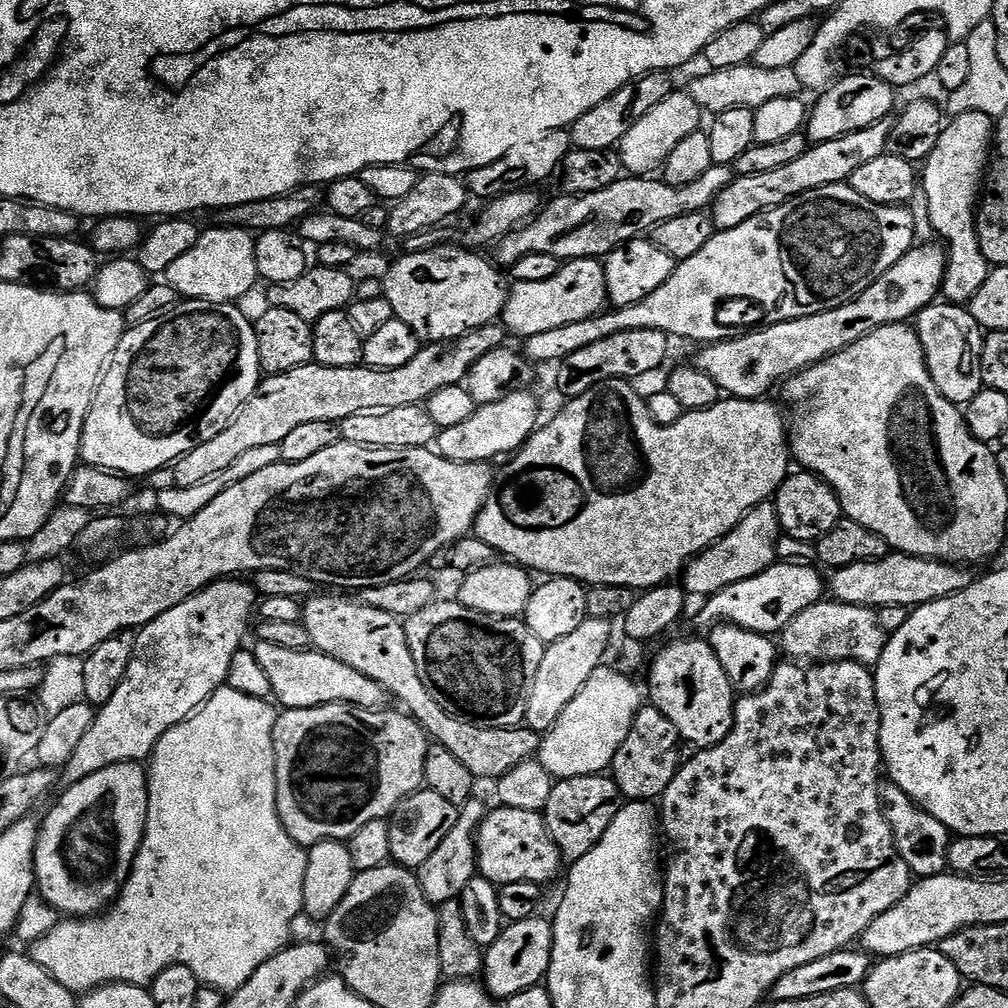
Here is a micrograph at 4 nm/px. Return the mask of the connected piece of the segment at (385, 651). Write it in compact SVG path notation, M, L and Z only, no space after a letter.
M313 594L303 601L304 618L302 622L306 626L306 630L310 630L312 648L342 662L342 666L350 666L350 670L358 670L358 674L366 674L366 678L382 685L385 693L392 695L393 692L405 704L401 705L424 727L424 731L428 733L429 737L435 743L446 746L446 750L450 750L450 754L455 754L467 766L470 774L476 776L477 781L500 779L514 766L533 759L539 753L542 736L537 729L527 726L494 728L446 714L446 710L442 710L442 706L438 706L438 702L434 702L430 690L426 690L426 682L422 682L422 678L418 674L418 666L414 666L414 654L410 654L410 642L406 638L404 620L394 614L386 614L386 610L378 610L374 606L365 604L363 599L351 600L348 597L351 595L348 594L332 595L336 596Z

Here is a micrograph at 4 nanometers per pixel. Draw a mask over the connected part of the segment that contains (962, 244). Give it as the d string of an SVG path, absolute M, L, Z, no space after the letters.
M982 112L958 114L945 123L934 150L922 164L922 185L930 202L932 230L937 237L941 236L948 257L943 291L949 292L952 298L971 298L982 282L986 282L990 271L976 233L976 213L993 147L993 117Z

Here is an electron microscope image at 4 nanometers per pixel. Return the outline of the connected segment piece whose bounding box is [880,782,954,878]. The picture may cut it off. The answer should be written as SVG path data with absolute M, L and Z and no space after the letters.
M891 782L880 785L880 809L886 822L890 822L890 830L894 834L898 854L902 854L902 862L906 862L913 877L943 876L949 871L948 851L954 836L945 824L934 818L934 814L919 808L897 784Z

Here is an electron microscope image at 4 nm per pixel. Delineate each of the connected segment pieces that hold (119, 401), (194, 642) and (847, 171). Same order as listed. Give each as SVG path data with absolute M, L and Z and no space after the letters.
M184 300L177 303L176 307L161 316L150 318L141 324L133 324L125 331L123 338L118 342L112 359L108 361L104 375L96 386L96 397L92 399L92 405L88 411L88 417L84 423L84 433L80 439L80 460L90 466L105 468L108 472L119 472L129 478L147 478L167 464L175 462L179 456L185 456L190 450L202 446L202 442L210 442L230 426L230 422L246 406L251 396L256 395L256 388L260 385L262 373L260 371L260 359L258 358L258 338L256 329L251 319L244 317L244 312L235 303L215 304L205 300Z
M225 578L208 585L202 592L195 592L178 606L166 610L154 622L144 625L136 632L134 654L130 658L130 666L126 666L126 674L114 690L114 698L110 702L99 705L94 722L82 742L74 749L72 761L63 769L62 780L65 785L82 782L82 778L90 778L90 774L98 774L111 764L134 764L144 762L151 757L156 744L178 722L192 715L204 706L207 700L225 687L230 670L230 658L241 651L244 631L248 628L248 619L254 616L254 605L258 593L251 583L243 584L240 578Z
M891 119L879 120L874 126L866 126L866 130L858 130L837 140L809 147L808 152L802 154L802 158L789 162L787 166L782 166L778 170L770 170L767 174L736 176L712 204L710 209L712 221L721 232L734 230L734 226L742 226L742 222L763 212L769 212L771 208L782 206L795 196L801 196L810 190L818 190L822 186L851 181L854 170L859 170L860 167L866 166L866 162L874 162L874 158L887 153L891 129Z

